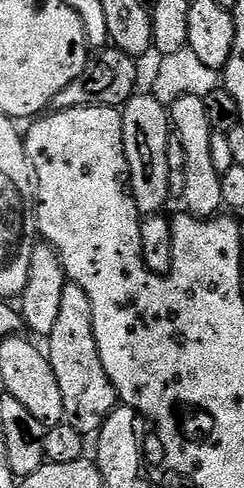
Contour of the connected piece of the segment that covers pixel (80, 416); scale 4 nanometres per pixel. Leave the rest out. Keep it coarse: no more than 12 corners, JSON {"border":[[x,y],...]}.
{"border":[[65,285],[47,335],[64,422],[99,434],[118,399],[92,301]]}

